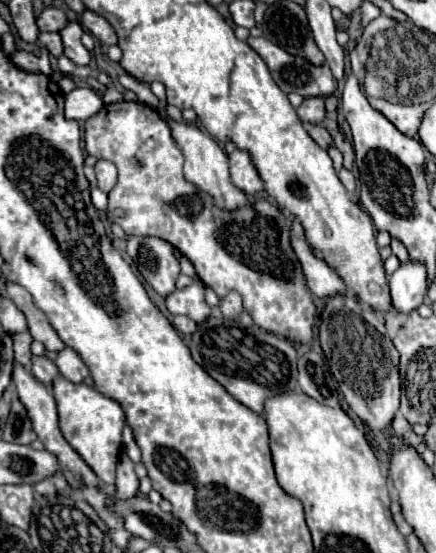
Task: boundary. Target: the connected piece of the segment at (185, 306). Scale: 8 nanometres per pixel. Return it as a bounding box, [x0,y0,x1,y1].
[166,284,210,324]

